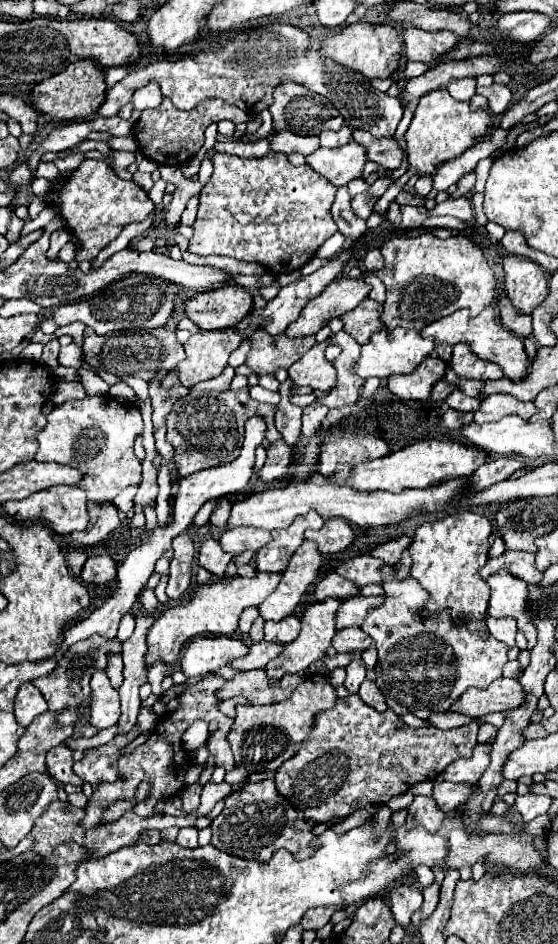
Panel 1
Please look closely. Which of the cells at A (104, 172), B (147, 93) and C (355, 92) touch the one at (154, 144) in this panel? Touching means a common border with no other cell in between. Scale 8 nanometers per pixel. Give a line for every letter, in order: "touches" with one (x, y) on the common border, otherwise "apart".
A: apart
B: touches (154, 107)
C: touches (205, 99)

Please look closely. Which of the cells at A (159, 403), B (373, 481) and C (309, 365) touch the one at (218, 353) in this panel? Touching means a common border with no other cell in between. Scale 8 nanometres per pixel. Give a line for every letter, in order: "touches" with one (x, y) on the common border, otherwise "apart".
A: touches (183, 383)
B: apart
C: apart

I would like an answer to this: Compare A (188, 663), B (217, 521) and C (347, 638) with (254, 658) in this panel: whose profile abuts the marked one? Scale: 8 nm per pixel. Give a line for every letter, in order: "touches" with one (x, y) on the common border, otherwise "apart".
A: touches (239, 657)
B: apart
C: apart

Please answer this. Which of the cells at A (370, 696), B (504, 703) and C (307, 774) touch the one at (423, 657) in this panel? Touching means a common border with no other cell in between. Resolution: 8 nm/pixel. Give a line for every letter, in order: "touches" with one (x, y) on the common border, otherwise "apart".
A: touches (382, 693)
B: touches (473, 687)
C: touches (393, 711)

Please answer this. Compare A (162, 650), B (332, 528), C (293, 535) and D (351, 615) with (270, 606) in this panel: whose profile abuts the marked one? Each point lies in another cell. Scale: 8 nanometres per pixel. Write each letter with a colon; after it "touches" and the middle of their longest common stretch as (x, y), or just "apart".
A: touches (270, 592)
B: touches (316, 546)
C: touches (291, 556)
D: apart

